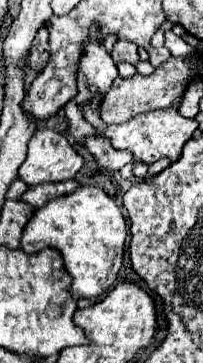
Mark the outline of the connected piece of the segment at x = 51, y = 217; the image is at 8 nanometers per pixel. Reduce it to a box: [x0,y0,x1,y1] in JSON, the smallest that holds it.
[21,186,127,298]

